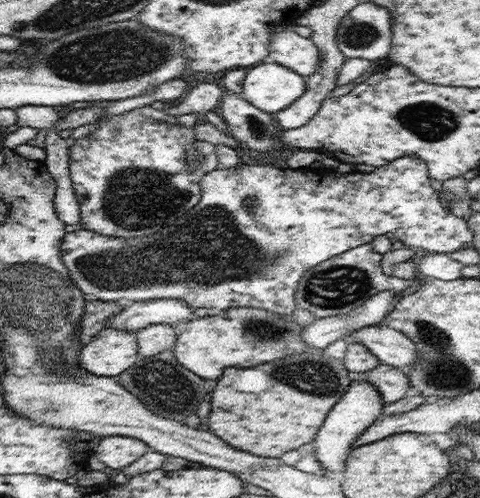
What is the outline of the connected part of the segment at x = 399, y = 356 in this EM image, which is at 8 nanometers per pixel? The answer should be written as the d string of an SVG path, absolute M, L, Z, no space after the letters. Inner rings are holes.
M384 322L349 334L346 341L361 342L378 357L380 363L403 371L414 366L418 360L417 348L412 340Z

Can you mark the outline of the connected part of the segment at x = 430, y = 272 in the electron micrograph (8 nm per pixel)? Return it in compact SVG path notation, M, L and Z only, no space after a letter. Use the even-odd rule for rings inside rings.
M425 252L417 256L419 275L434 277L443 281L458 280L462 277L463 264L454 260L449 253Z

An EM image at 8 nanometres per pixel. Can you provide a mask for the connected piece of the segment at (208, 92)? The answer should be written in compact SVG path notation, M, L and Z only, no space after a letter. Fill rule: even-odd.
M218 82L201 83L190 93L185 93L177 103L171 103L163 111L172 116L193 112L205 114L210 111L218 111L218 106L221 104L223 96L222 88L220 88Z

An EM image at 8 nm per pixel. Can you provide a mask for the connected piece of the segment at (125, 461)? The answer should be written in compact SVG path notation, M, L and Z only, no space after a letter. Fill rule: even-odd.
M108 436L102 437L94 455L106 467L122 469L130 467L134 461L149 451L145 443L130 436Z

